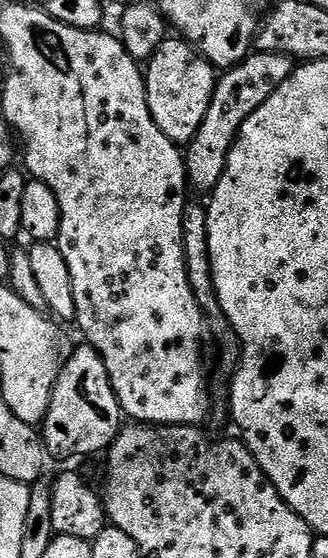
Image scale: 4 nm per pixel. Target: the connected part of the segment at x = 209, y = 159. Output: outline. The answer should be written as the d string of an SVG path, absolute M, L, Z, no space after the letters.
M252 52L242 62L224 69L218 75L213 100L209 100L209 112L205 112L205 120L201 120L201 128L197 128L193 140L186 143L185 146L183 163L187 173L187 184L192 191L200 190L203 196L207 196L215 189L215 185L221 180L221 176L225 172L225 164L229 164L229 152L233 148L245 120L249 120L249 116L253 116L253 112L257 112L257 108L261 108L261 104L265 104L265 100L269 100L269 96L273 96L273 92L277 88L281 88L281 84L285 84L292 69L292 59L288 58L286 54Z

